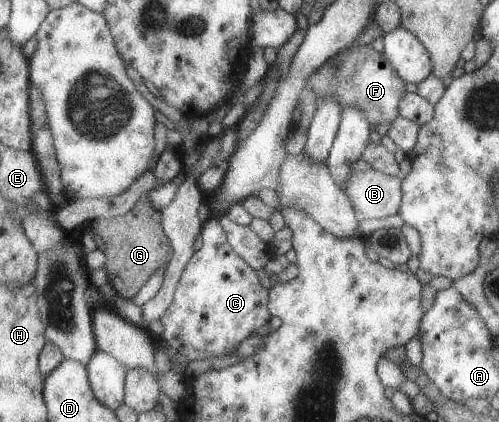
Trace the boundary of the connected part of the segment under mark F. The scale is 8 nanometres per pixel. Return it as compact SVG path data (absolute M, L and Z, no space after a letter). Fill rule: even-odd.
M354 46L339 51L330 60L320 64L320 68L316 68L304 82L303 90L312 92L316 103L324 96L334 96L341 110L354 106L366 116L370 124L378 126L388 124L399 115L398 103L407 93L405 85L382 52L376 52L370 46Z

